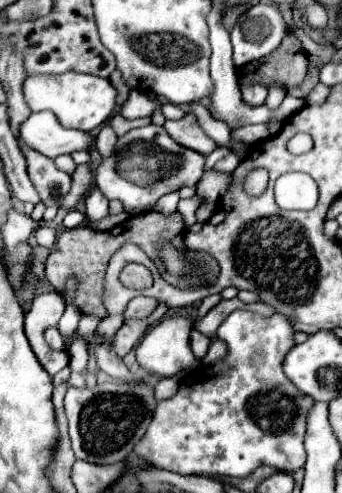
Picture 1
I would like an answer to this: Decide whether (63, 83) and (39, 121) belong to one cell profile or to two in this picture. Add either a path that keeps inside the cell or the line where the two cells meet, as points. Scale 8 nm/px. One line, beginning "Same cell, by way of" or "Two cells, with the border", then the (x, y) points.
Two cells, with the border (33, 113), (50, 111), (56, 115), (56, 118), (58, 118), (60, 124), (62, 124), (64, 128), (78, 130), (84, 129), (85, 131), (90, 132)

